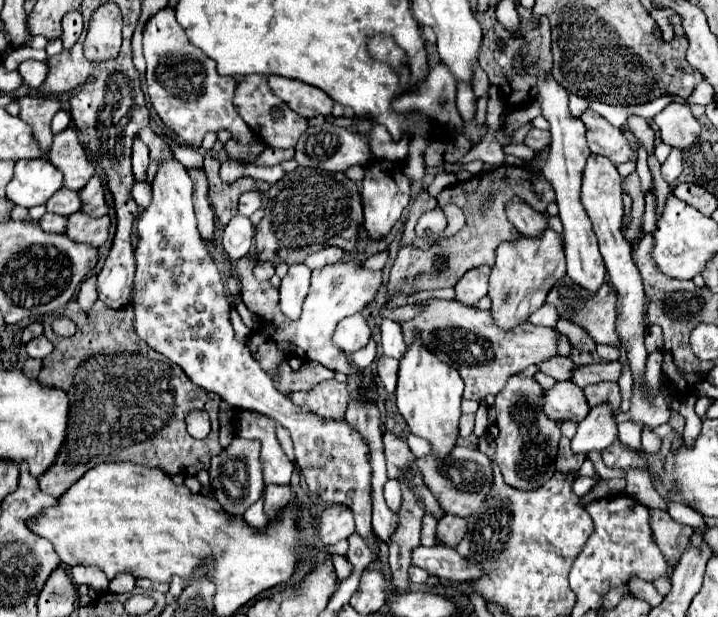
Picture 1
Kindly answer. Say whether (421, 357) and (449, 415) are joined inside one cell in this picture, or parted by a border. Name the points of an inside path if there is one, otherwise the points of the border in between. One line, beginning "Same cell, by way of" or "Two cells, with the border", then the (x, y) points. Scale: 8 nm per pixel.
Same cell, by way of (432, 387)

